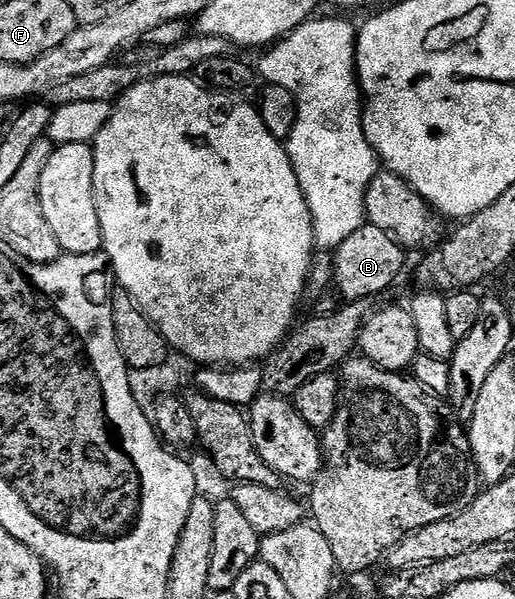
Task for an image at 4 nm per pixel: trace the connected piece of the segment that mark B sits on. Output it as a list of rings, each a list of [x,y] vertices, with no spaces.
[[[364,223],[354,234],[349,234],[345,242],[333,256],[333,284],[347,302],[356,300],[370,301],[371,296],[379,296],[403,272],[403,245],[397,243],[385,230],[377,230],[377,226]]]

